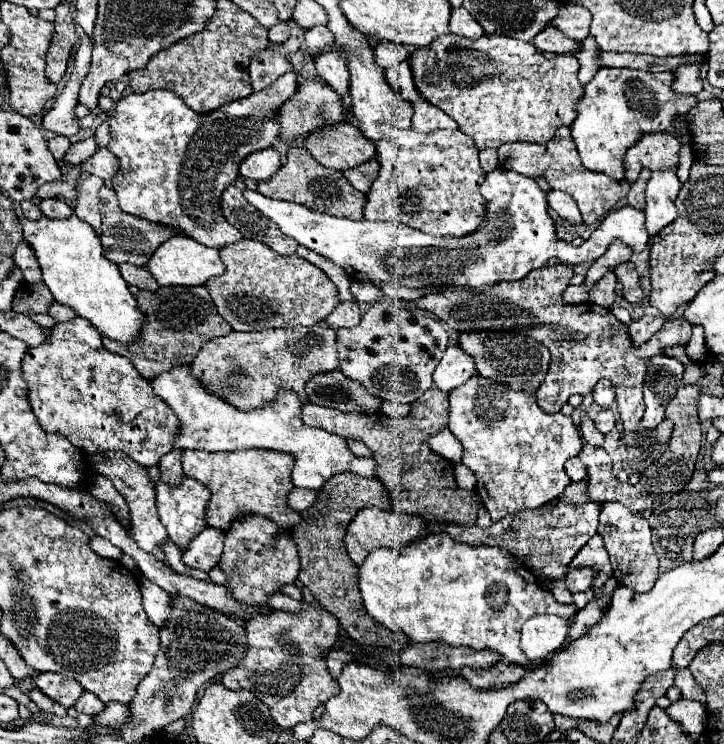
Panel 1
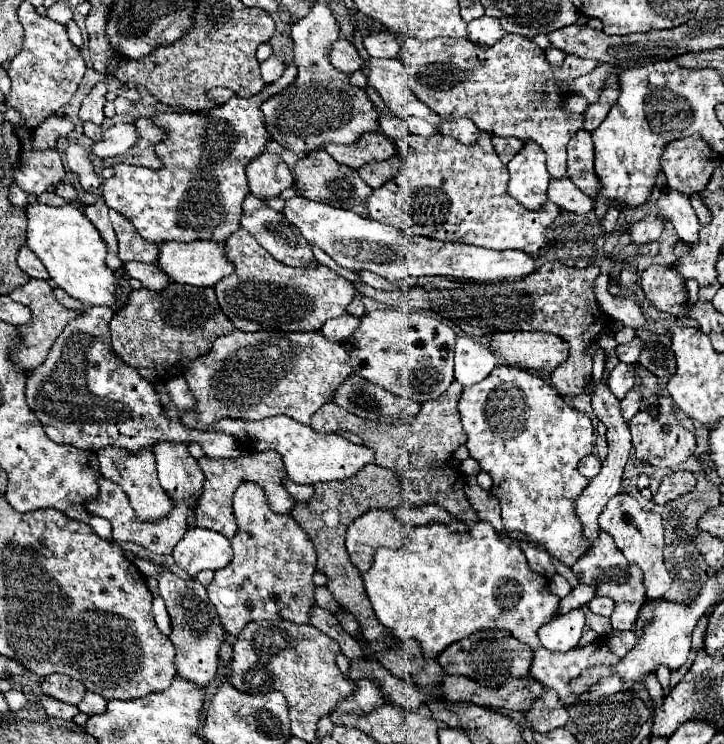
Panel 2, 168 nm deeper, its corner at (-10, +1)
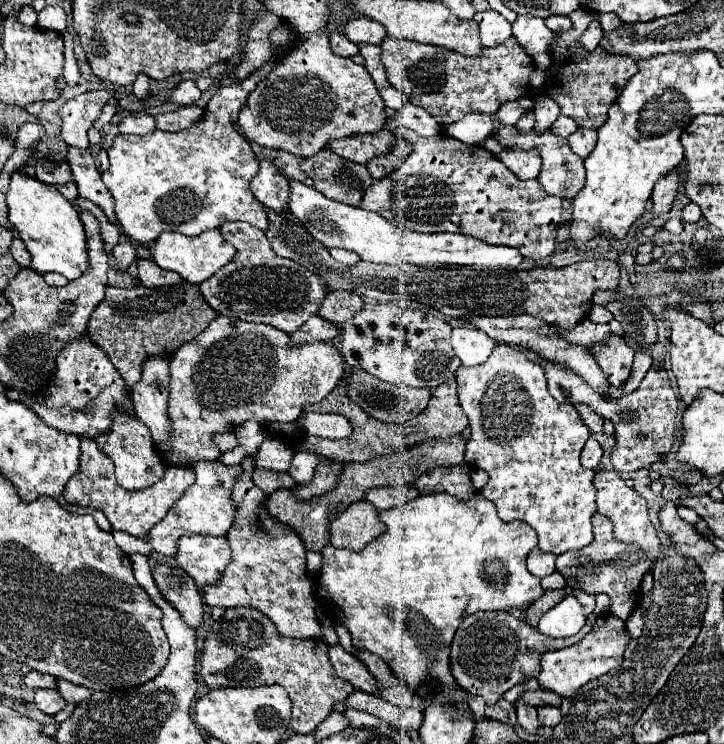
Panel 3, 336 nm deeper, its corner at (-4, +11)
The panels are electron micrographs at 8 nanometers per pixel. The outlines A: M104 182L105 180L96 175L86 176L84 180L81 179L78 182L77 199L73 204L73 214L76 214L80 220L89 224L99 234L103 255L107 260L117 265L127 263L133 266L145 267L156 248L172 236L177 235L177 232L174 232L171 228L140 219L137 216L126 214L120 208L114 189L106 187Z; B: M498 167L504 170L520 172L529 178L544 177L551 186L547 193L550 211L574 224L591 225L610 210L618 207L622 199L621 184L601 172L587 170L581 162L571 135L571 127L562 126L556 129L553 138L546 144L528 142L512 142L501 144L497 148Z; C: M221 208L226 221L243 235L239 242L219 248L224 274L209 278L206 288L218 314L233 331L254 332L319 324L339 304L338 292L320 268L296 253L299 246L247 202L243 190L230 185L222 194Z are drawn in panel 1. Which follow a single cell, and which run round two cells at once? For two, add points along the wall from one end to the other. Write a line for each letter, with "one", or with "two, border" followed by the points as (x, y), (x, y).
A: two, border (104, 186), (97, 193), (101, 222), (99, 235)
B: two, border (551, 190), (559, 189), (565, 191), (574, 200), (583, 222)
C: two, border (243, 238), (262, 241), (282, 255), (295, 253)

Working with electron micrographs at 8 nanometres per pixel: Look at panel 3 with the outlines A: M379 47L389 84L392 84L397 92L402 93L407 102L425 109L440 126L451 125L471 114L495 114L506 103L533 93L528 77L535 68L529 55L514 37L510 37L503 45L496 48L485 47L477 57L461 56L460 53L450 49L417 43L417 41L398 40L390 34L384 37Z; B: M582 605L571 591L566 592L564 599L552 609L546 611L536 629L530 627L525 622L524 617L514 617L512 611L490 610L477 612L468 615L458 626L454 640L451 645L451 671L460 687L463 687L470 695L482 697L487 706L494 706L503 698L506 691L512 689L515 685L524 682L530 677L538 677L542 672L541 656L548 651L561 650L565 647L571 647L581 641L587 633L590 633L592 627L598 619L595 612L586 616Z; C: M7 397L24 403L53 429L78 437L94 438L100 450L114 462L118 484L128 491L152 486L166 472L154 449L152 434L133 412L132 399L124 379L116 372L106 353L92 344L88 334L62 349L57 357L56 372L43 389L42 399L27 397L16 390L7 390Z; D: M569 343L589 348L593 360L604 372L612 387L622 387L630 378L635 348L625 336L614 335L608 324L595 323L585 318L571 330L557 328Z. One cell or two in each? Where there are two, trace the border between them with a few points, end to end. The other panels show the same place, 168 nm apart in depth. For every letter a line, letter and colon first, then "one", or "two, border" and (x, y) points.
A: one
B: two, border (587, 616), (581, 629), (575, 634), (566, 637), (547, 636), (537, 627)
C: two, border (132, 412), (116, 409), (111, 414), (111, 425), (109, 428), (94, 438)
D: two, border (611, 332), (603, 341), (596, 341), (588, 347)

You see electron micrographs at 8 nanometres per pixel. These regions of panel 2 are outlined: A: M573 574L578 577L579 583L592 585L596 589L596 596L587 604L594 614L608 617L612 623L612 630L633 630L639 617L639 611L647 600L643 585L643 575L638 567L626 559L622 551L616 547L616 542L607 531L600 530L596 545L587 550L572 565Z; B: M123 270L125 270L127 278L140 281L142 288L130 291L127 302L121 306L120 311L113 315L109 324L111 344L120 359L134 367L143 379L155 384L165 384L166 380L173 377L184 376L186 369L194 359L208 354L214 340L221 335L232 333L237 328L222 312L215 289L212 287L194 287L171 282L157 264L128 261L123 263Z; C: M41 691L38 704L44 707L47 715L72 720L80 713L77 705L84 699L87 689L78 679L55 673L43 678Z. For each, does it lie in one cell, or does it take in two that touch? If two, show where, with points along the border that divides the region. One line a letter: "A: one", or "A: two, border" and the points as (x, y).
A: two, border (596, 596), (605, 595), (613, 602), (614, 607), (609, 618)
B: two, border (171, 282), (160, 290), (152, 290), (142, 286)
C: two, border (42, 694), (49, 694), (76, 706)

